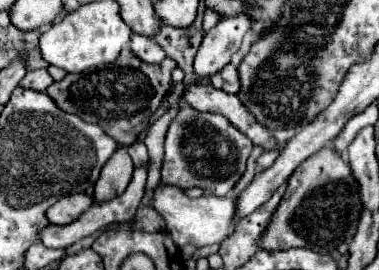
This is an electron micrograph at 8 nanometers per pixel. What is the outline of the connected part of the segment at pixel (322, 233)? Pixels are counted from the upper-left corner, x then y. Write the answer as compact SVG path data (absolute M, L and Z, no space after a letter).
M324 146L318 154L302 162L302 166L290 176L286 194L282 196L272 222L258 238L260 250L290 250L290 248L312 248L316 252L328 252L342 242L350 242L358 218L360 218L360 198L358 184L352 178L350 166L334 152L330 146Z

